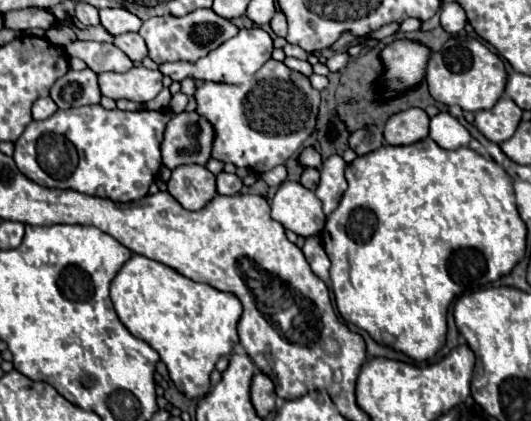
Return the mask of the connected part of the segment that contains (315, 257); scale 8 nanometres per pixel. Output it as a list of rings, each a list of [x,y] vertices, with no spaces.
[[[306,237],[306,243],[304,243],[302,251],[304,251],[304,257],[306,257],[308,263],[310,263],[310,269],[312,269],[320,279],[324,279],[324,281],[330,285],[330,277],[328,277],[330,259],[328,259],[324,247],[322,247],[320,237]]]

